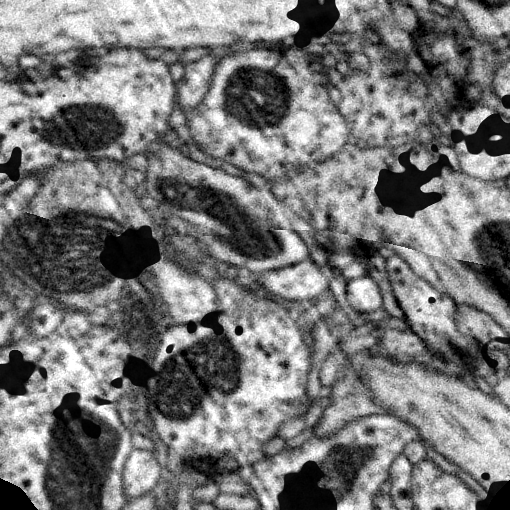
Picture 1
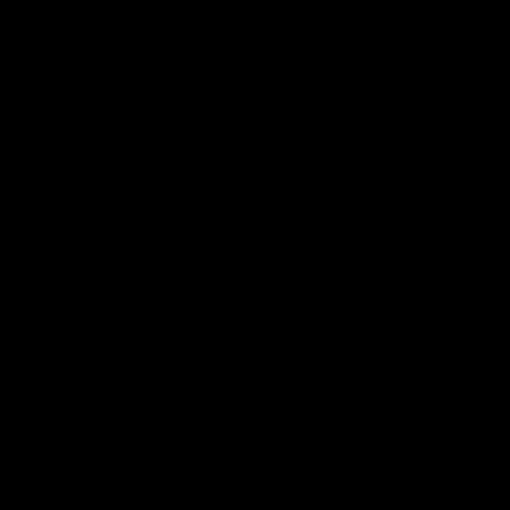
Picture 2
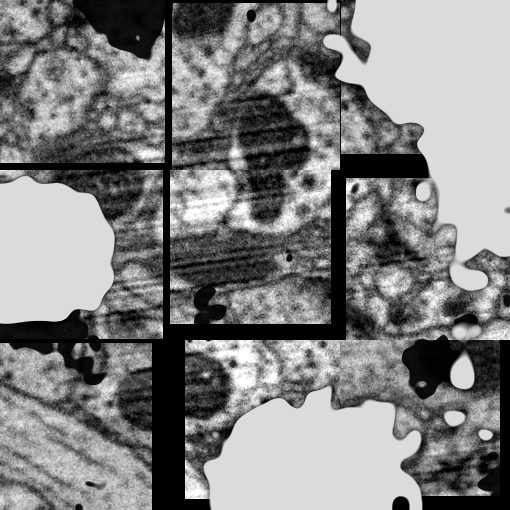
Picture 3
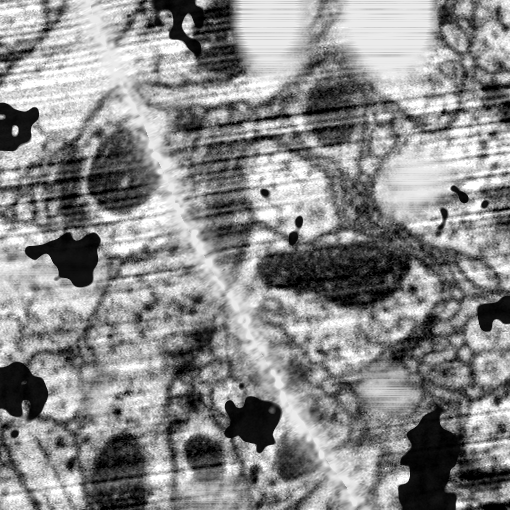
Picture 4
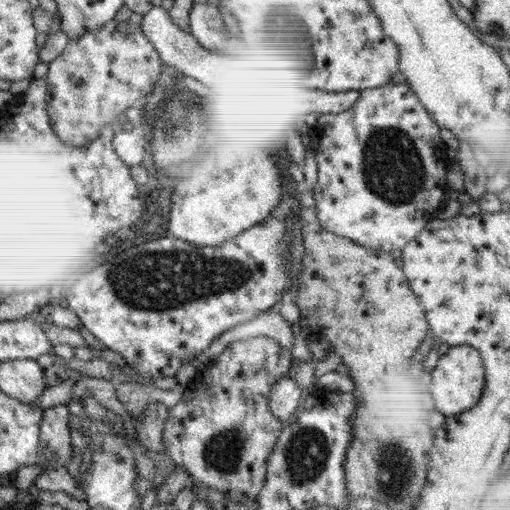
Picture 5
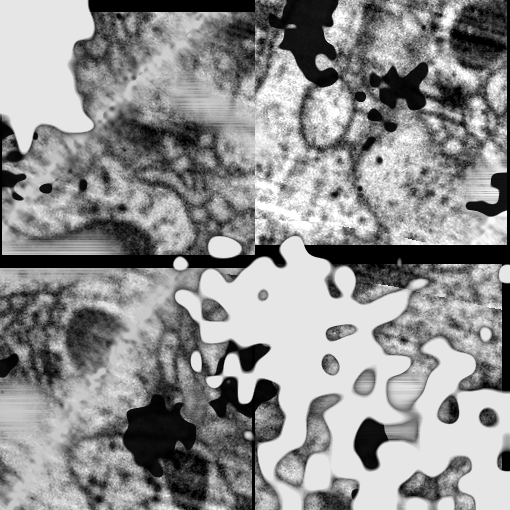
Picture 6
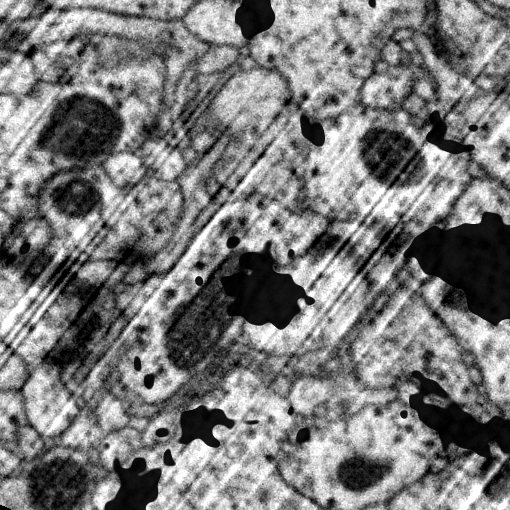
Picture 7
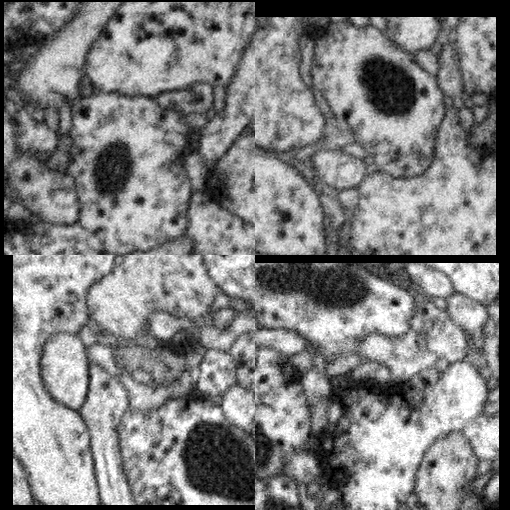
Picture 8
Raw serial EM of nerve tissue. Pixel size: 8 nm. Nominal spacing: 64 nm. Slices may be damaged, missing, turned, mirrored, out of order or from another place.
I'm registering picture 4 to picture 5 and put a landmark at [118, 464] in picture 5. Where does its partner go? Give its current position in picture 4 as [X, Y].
[387, 457]

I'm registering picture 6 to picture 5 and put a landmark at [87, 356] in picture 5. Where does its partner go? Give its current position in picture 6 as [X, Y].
[181, 175]

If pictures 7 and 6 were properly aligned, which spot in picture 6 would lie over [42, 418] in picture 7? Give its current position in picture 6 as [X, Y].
[248, 144]

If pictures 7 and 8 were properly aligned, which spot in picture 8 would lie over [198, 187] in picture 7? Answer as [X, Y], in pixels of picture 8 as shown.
[227, 329]

